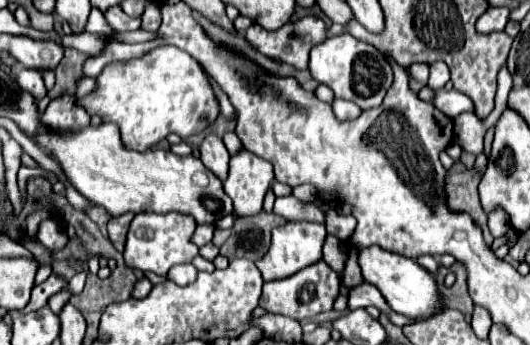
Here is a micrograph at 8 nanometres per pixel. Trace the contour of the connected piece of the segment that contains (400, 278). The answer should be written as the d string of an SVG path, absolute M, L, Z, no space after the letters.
M371 245L359 251L359 265L361 265L365 281L379 287L379 291L383 293L383 297L387 299L393 311L413 321L427 321L429 317L443 311L443 297L437 289L435 277L427 269L423 269L417 261L385 251L377 245Z

